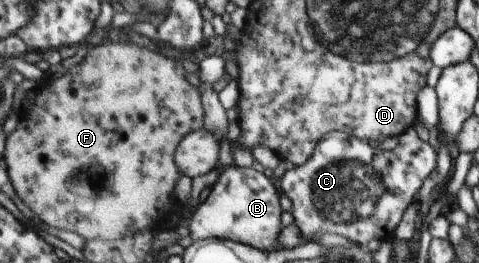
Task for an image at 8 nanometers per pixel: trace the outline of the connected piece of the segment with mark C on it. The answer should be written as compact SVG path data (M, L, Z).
M413 128L397 136L398 144L383 150L367 142L360 142L344 132L330 132L322 138L312 156L297 167L288 166L279 179L281 191L291 202L290 214L305 236L321 236L326 232L337 233L365 246L369 240L393 241L404 212L412 202L412 194L420 188L422 180L434 170L436 152L421 141Z

